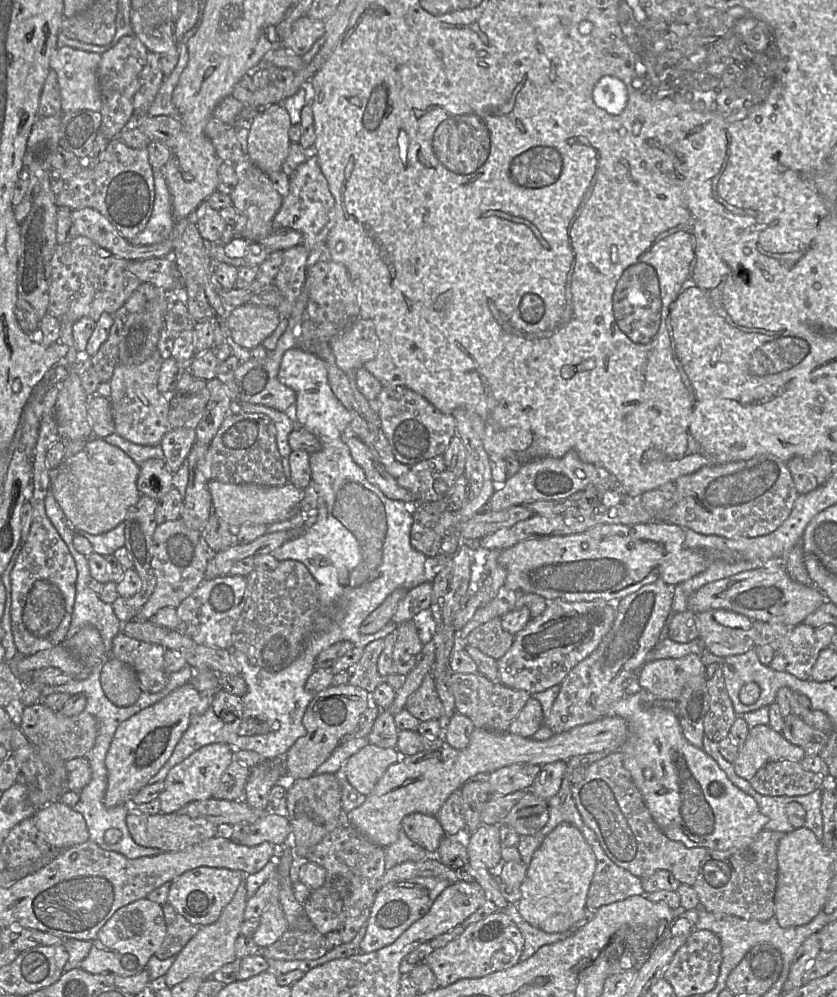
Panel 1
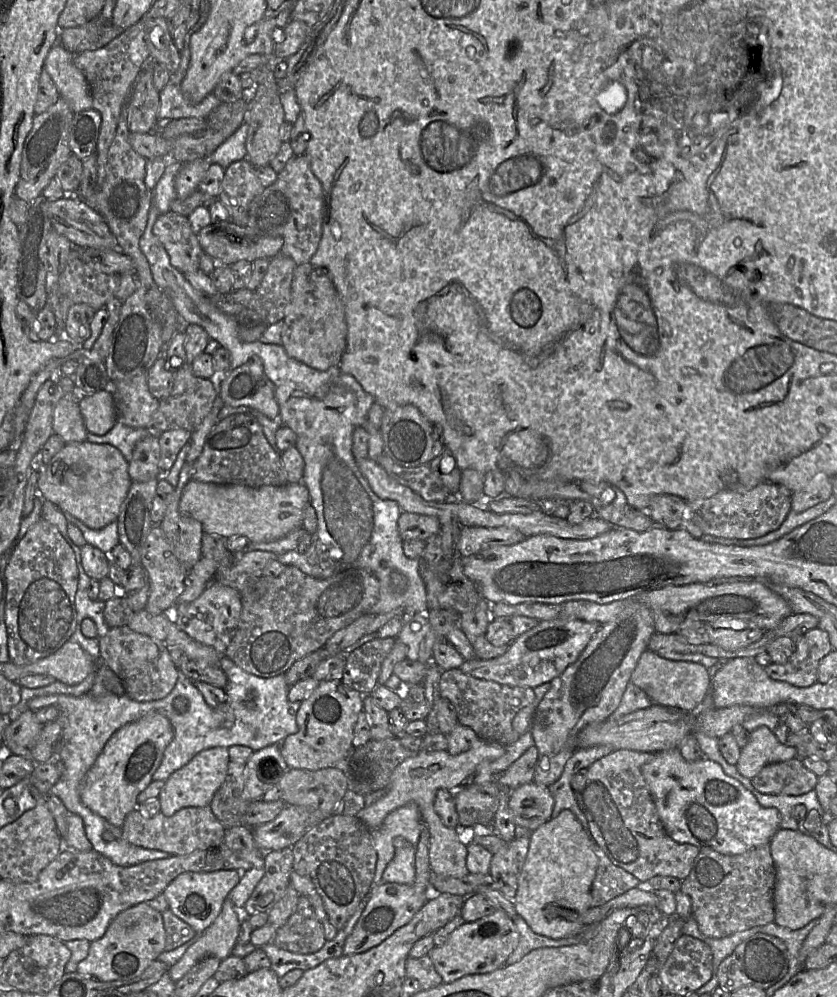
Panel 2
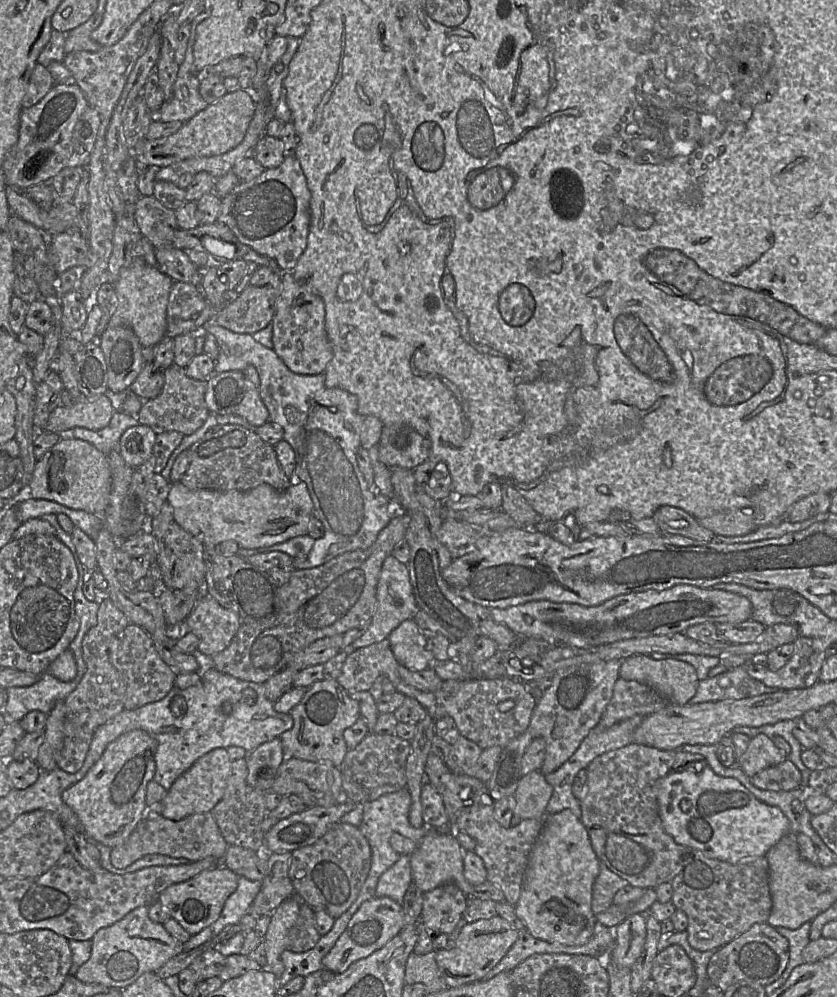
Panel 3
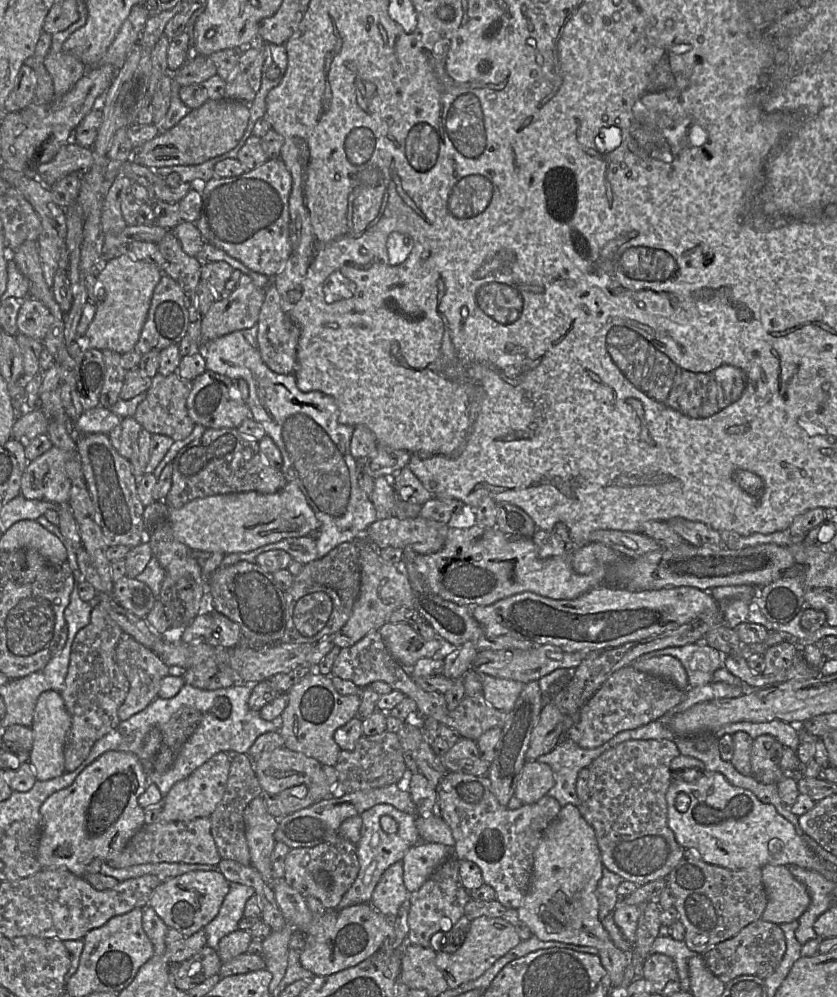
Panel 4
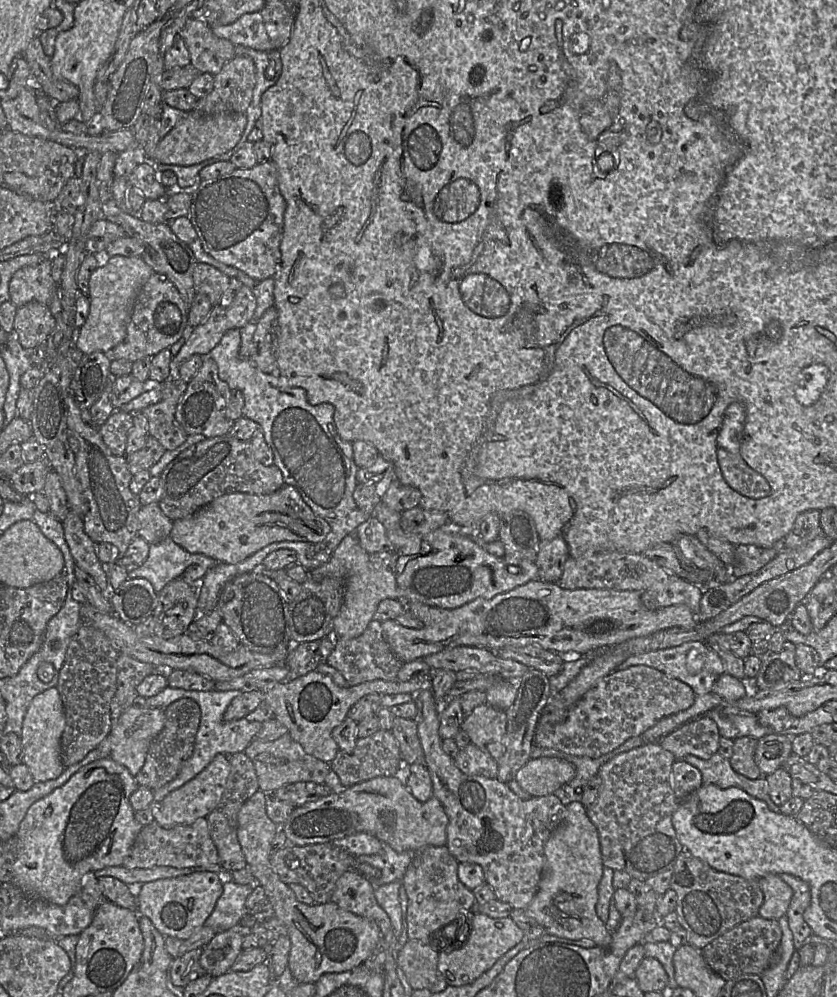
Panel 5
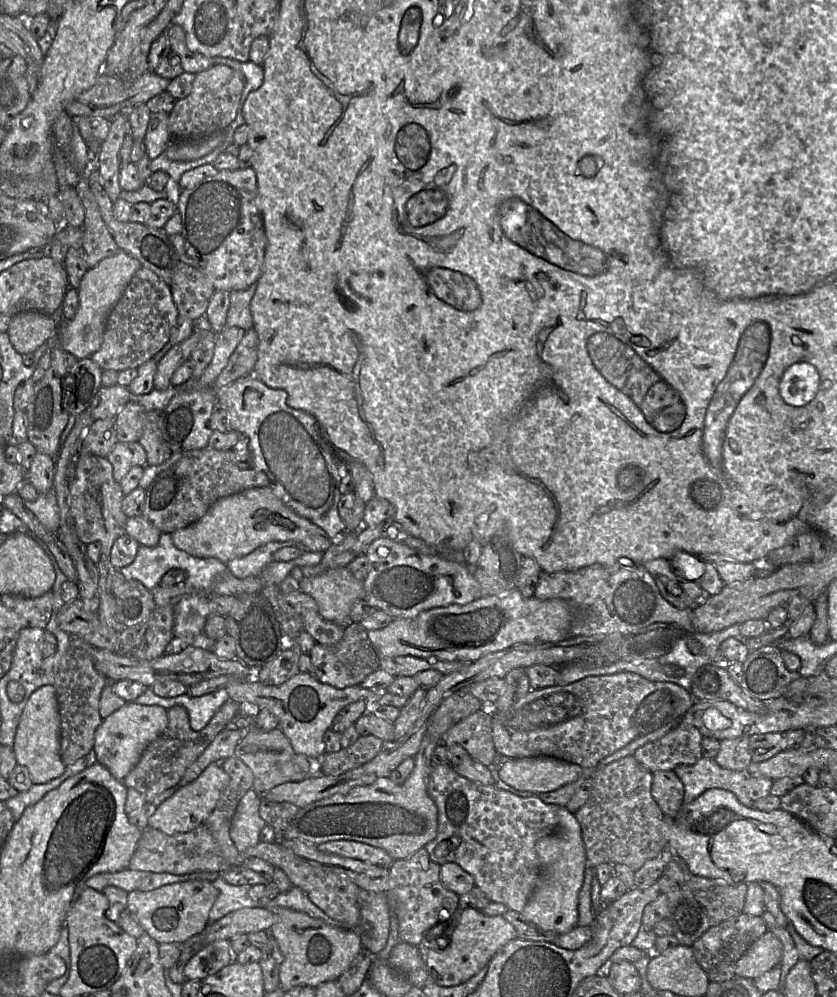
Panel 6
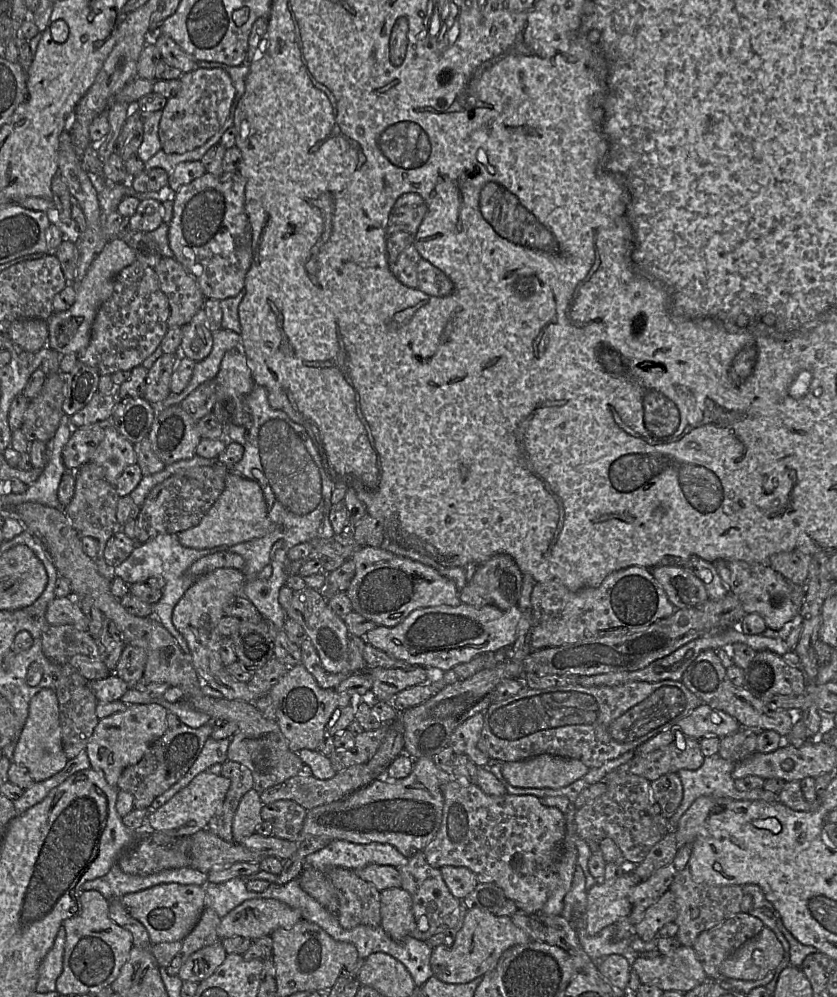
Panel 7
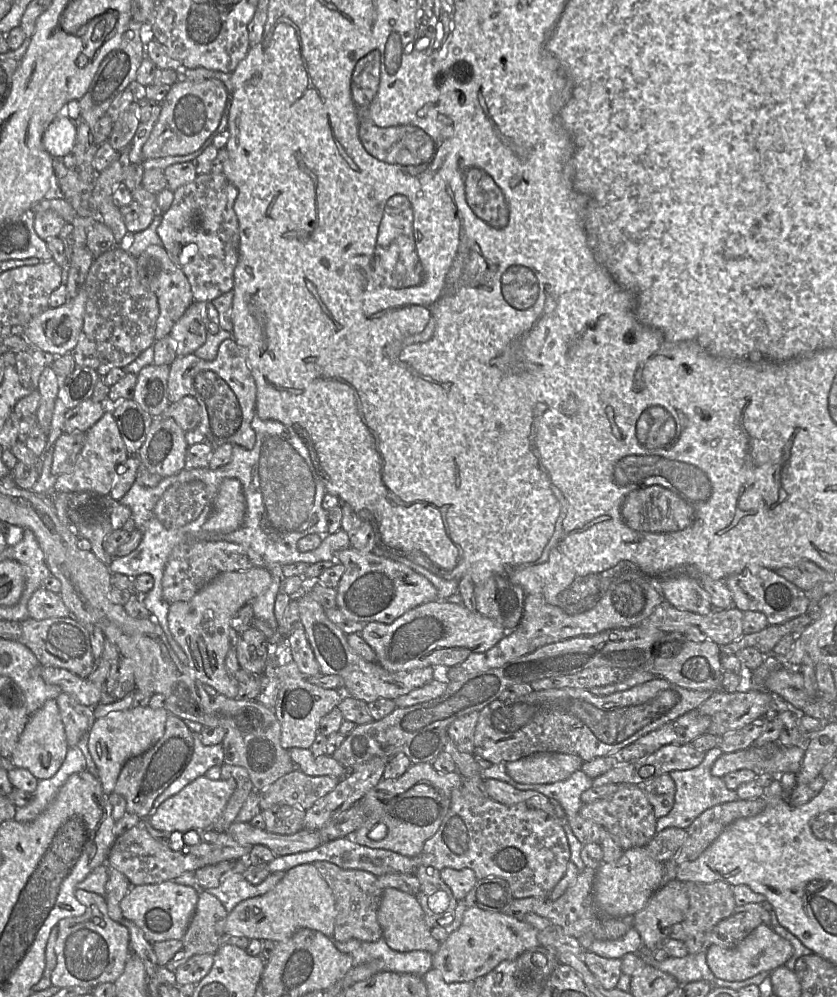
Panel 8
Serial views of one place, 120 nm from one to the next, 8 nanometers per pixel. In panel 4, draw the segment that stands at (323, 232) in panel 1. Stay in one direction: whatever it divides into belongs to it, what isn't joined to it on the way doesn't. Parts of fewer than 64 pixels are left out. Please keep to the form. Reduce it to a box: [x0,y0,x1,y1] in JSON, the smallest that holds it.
[194,158,292,278]

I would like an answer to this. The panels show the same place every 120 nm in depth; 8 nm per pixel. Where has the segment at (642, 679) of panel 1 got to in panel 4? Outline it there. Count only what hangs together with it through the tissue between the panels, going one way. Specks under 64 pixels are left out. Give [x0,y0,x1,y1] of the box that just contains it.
[631,656,689,691]

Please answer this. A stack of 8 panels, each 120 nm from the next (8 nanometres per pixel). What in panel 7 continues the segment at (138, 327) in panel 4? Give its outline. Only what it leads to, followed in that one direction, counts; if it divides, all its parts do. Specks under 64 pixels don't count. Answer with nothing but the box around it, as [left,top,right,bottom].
[46,239,136,355]

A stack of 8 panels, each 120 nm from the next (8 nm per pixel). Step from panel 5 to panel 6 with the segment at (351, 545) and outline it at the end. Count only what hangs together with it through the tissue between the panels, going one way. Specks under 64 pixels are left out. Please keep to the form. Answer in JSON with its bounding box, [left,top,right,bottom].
[300,567,364,628]

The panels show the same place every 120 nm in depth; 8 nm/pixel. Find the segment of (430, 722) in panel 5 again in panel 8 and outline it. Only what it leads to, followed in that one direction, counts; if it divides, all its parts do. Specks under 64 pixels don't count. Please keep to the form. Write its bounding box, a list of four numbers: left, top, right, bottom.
[419,786,570,899]

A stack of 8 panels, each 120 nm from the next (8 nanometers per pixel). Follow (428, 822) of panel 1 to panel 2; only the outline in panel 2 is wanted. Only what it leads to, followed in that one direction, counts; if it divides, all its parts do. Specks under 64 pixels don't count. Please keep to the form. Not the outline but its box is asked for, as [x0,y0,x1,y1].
[370,802,424,890]

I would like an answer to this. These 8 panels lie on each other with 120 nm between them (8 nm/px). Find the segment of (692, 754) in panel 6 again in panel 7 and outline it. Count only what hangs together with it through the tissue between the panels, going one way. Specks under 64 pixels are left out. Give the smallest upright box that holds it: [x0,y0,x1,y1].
[617,731,703,782]

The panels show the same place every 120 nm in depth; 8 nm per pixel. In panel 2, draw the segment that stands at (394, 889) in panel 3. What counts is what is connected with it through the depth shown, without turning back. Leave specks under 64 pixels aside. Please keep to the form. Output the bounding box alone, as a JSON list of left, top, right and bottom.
[381,845,415,885]

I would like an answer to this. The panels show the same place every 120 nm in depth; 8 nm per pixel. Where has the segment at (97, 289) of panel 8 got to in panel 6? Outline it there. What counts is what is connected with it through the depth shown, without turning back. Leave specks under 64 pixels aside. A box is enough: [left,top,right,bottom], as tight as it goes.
[90,266,178,372]

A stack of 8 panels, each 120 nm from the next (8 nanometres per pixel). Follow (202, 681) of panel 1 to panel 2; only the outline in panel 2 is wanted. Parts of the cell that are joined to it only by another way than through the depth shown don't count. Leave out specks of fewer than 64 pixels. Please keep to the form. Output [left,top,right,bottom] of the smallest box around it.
[80,713,173,828]

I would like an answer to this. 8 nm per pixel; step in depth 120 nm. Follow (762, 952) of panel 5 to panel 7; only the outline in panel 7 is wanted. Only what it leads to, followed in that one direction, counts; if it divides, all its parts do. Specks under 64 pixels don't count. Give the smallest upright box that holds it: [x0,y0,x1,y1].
[693,912,764,979]

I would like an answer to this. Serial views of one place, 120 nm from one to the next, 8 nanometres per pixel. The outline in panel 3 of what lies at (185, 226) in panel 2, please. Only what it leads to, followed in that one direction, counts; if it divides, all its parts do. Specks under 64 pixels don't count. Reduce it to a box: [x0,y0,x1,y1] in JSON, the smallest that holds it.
[134,196,179,246]

